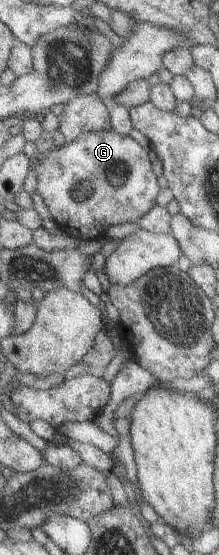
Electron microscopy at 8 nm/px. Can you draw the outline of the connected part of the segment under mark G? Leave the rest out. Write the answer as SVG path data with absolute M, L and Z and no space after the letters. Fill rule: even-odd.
M116 130L94 131L83 134L73 143L53 148L43 162L36 163L37 190L45 196L46 204L58 222L61 231L77 239L95 240L106 236L108 228L124 222L138 222L145 214L158 206L162 192L160 178L154 172L150 152L132 136Z

